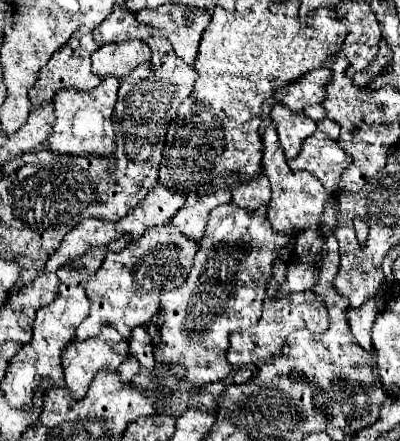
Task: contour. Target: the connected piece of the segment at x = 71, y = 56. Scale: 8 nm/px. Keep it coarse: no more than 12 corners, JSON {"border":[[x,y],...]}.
{"border":[[82,27],[28,91],[32,105],[52,101],[64,87],[90,89],[100,83],[90,55],[98,49]]}

